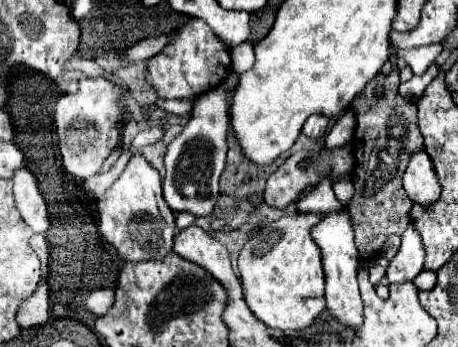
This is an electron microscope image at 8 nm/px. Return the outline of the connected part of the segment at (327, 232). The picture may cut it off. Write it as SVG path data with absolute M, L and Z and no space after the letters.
M331 212L313 228L313 240L321 248L323 270L325 270L325 300L327 312L341 324L351 330L357 330L363 320L363 300L357 288L357 270L359 270L359 252L353 242L353 226L349 212Z

